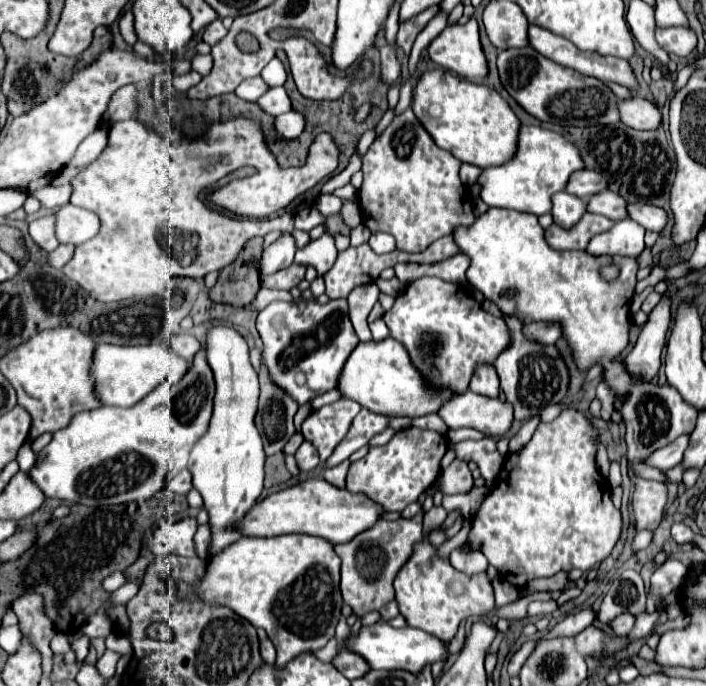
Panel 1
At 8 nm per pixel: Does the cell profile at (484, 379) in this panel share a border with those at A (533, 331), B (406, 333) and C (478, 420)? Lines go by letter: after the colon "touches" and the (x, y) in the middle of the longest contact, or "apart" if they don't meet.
A: apart
B: touches (475, 371)
C: touches (481, 394)

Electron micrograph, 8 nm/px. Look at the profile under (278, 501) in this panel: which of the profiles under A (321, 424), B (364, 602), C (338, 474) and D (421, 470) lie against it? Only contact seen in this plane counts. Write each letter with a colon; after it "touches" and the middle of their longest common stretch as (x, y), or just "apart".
A: apart
B: touches (357, 534)
C: touches (331, 484)
D: touches (366, 496)

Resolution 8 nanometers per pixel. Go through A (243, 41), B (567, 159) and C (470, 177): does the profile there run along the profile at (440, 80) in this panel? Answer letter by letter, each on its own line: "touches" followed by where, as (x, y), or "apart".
A: apart
B: touches (511, 156)
C: touches (472, 164)

